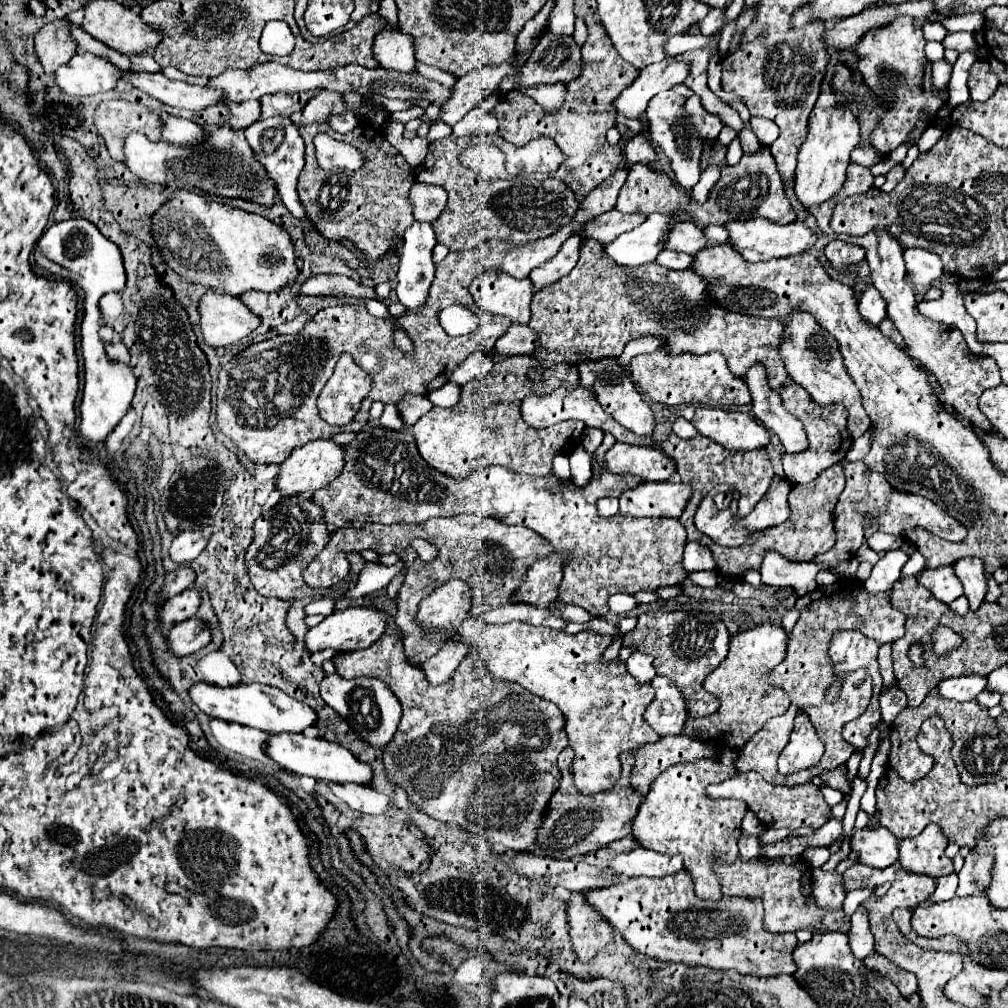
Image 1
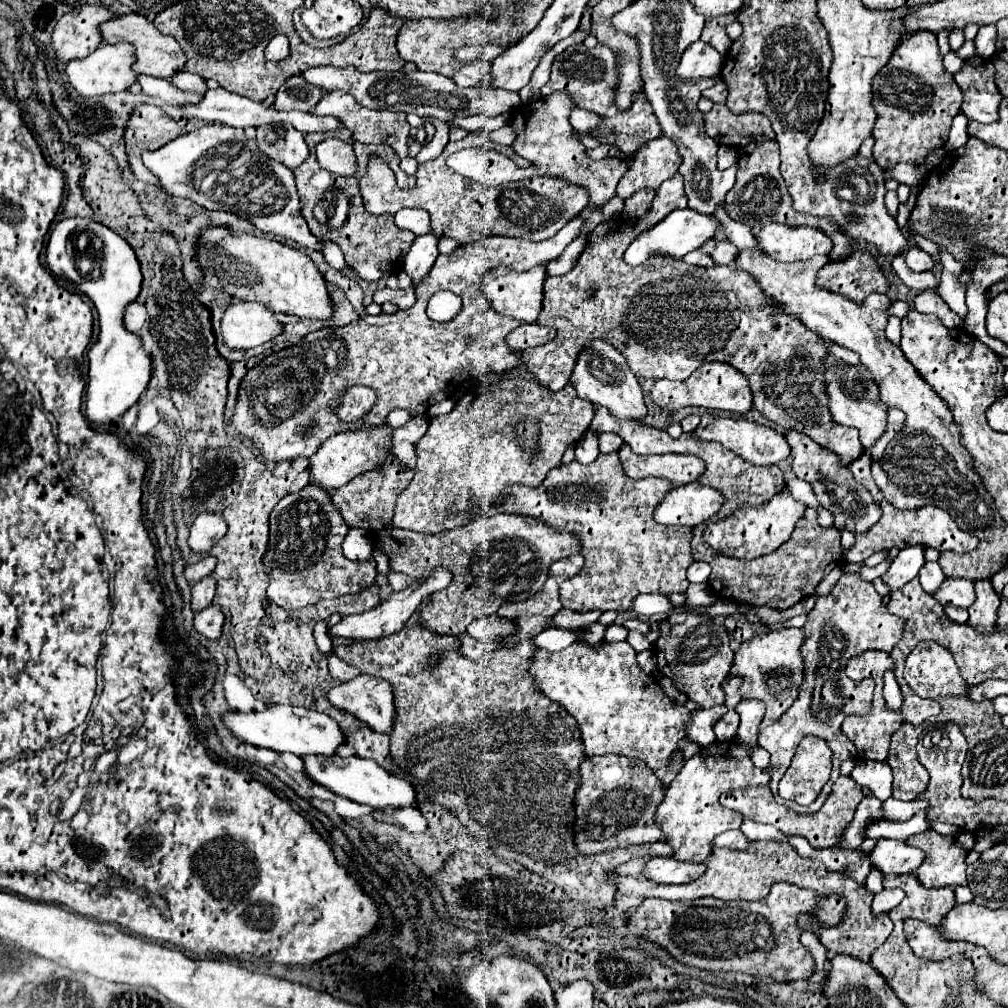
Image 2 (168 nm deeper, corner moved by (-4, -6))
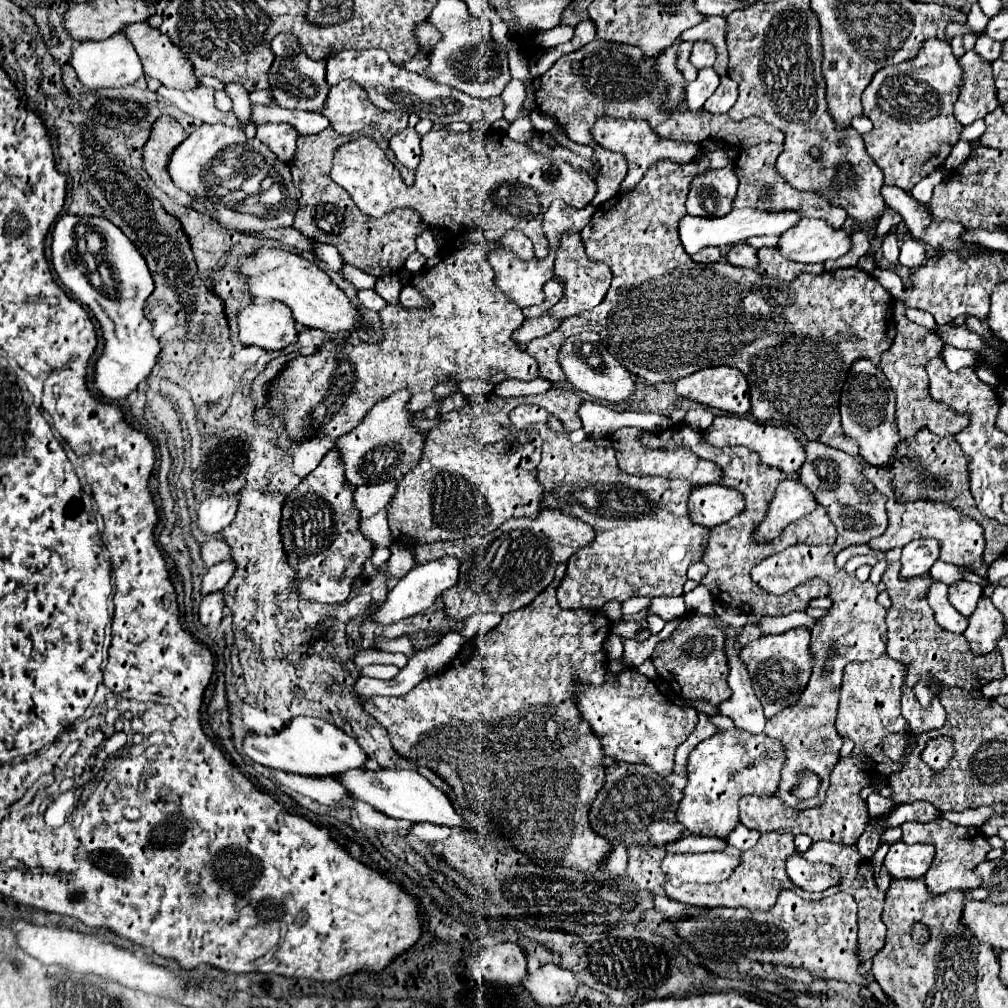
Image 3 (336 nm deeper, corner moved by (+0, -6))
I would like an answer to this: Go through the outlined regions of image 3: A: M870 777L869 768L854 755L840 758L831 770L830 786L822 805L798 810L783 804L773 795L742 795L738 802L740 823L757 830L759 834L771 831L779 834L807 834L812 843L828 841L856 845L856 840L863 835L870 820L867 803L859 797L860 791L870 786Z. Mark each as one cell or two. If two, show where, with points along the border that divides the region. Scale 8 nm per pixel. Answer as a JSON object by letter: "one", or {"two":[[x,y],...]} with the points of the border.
{"A":"one"}

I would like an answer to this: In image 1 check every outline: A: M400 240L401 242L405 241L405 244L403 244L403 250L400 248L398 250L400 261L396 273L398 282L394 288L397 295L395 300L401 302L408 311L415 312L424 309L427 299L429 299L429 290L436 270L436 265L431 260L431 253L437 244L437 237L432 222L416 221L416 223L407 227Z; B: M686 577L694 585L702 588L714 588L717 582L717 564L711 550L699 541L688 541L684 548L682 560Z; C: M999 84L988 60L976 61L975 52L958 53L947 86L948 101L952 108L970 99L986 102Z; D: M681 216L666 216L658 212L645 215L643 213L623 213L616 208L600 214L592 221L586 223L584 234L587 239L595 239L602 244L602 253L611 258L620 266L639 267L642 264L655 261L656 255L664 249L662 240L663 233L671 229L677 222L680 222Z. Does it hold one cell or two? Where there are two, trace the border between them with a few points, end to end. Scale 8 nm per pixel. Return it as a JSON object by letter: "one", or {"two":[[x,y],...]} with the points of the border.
{"A":"one","B":{"two":[[716,571],[713,569],[700,569],[698,571],[686,572]]},"C":{"two":[[975,60],[970,66],[967,79],[967,89],[970,98]]},"D":{"two":[[646,215],[639,225],[620,233],[602,245]]}}

